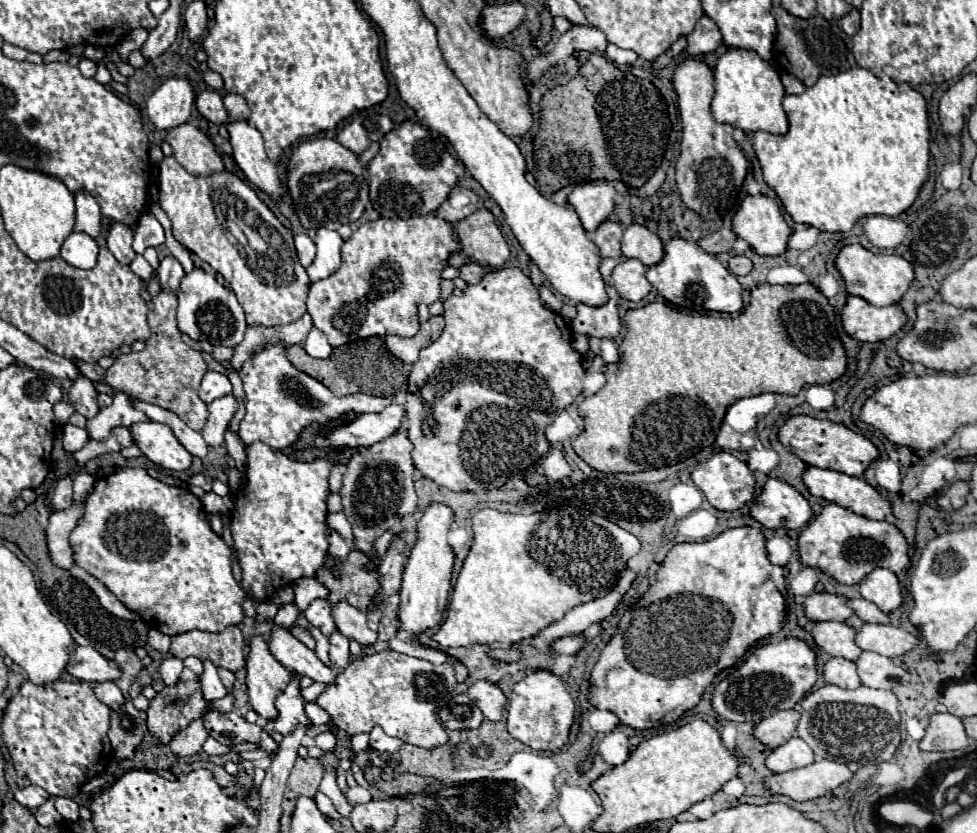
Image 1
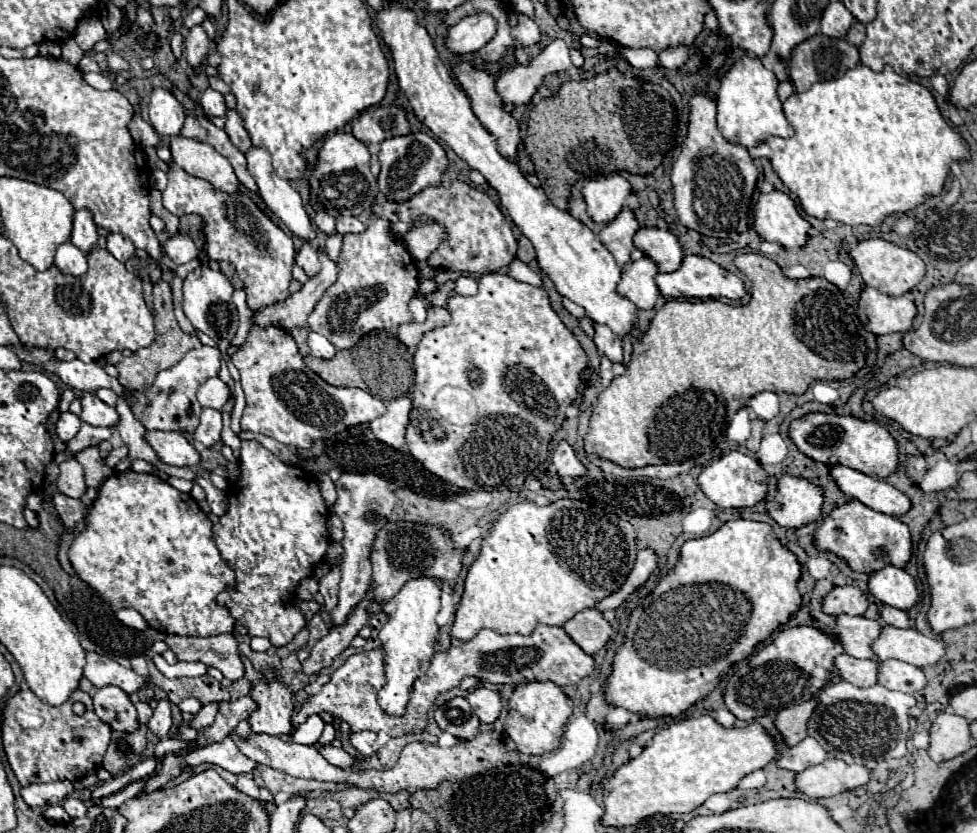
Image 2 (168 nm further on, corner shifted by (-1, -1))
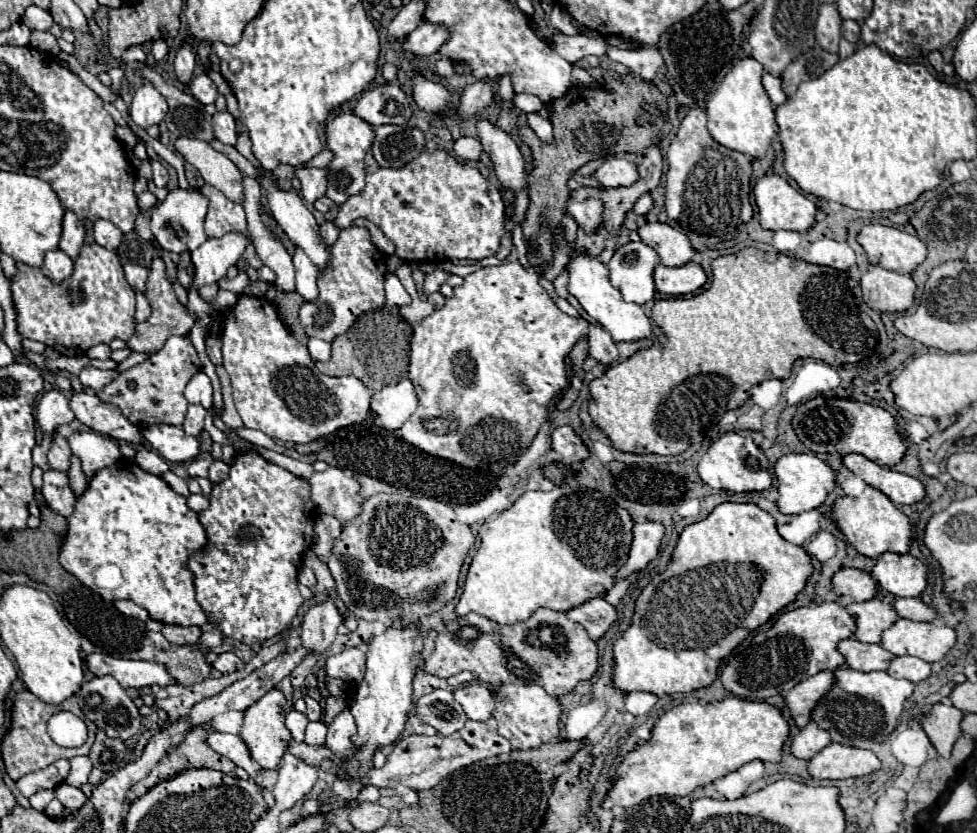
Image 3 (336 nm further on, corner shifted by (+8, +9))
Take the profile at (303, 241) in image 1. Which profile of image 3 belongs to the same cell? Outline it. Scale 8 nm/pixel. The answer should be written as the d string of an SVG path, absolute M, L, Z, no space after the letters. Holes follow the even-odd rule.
M297 248L293 254L293 264L295 264L295 274L297 274L297 292L303 296L305 302L315 302L317 300L317 278L319 278L319 268L309 262L307 254Z

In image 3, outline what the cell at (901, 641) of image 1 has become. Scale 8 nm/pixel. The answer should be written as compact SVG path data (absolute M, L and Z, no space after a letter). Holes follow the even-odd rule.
M901 618L883 632L881 646L895 656L911 654L925 662L937 662L955 646L955 630L941 622L913 622Z

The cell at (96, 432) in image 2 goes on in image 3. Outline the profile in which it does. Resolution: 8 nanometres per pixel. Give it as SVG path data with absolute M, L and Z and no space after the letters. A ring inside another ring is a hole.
M47 434L47 436L41 440L41 444L37 444L37 446L33 448L33 464L39 466L41 470L49 470L49 468L51 468L49 462L47 462L49 444L51 444L51 434Z

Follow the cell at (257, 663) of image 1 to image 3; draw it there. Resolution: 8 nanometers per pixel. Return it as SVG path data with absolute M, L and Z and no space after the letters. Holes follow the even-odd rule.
M273 688L273 690L269 690L269 694L265 694L261 700L257 700L249 710L245 710L241 738L247 744L251 758L263 770L277 770L285 750L289 748L291 734L289 734L289 730L285 726L285 704L287 704L287 700L285 700L283 692Z

